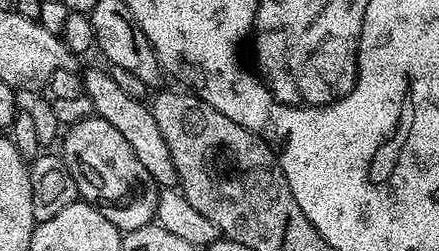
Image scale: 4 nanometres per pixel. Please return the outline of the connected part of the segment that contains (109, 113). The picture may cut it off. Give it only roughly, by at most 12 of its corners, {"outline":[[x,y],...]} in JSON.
{"outline":[[92,68],[83,95],[130,142],[150,178],[176,188],[174,162],[145,101]]}

